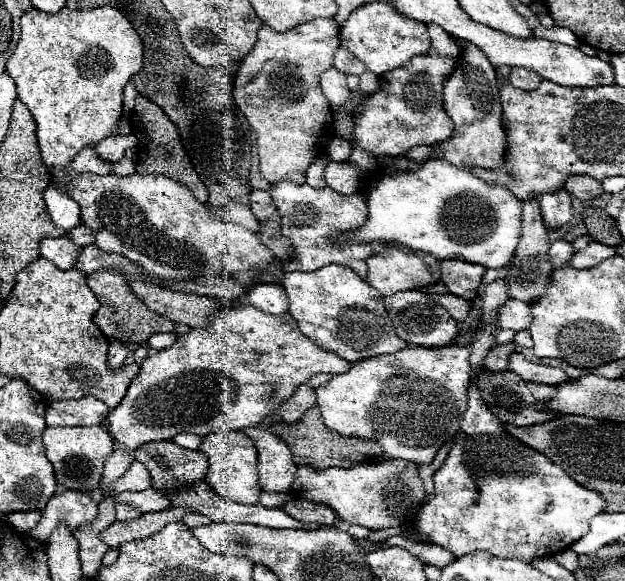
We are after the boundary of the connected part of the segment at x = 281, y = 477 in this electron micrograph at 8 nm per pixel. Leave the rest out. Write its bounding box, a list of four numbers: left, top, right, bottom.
[244,428,296,492]

